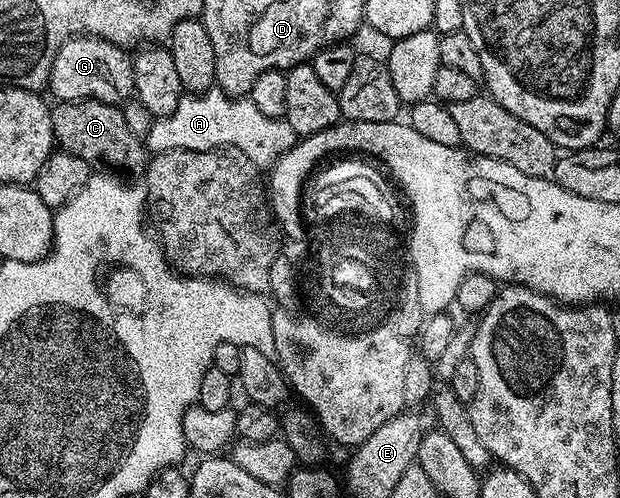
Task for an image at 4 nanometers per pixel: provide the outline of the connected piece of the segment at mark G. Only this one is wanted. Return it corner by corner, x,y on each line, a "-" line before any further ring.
68,38
51,64
47,90
54,94
57,102
84,102
86,98
93,98
112,106
124,104
134,97
133,59
122,47
102,38

